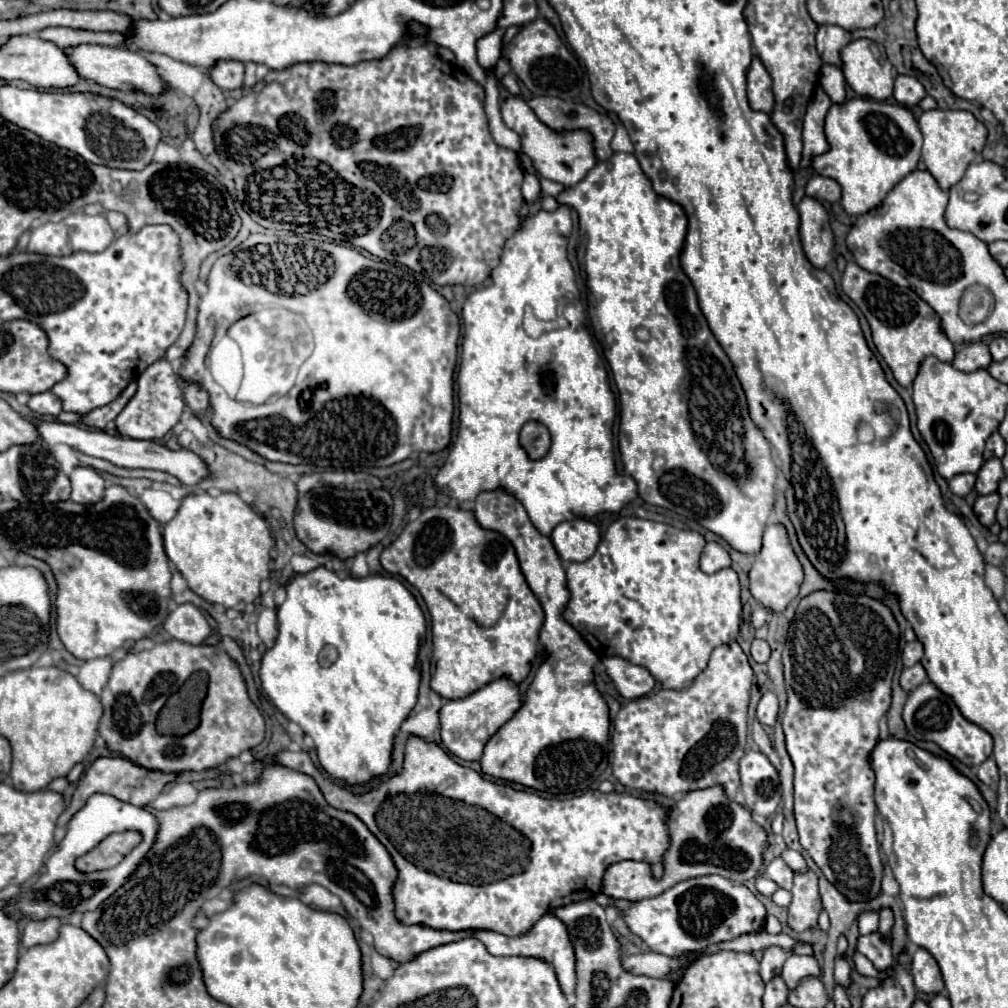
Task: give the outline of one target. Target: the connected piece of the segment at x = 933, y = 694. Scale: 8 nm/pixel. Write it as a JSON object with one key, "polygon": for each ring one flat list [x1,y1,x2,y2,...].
{"polygon":[[932,682,920,684,916,690,910,692,908,702,904,706,904,722,914,738,936,742,944,752,964,762,966,766,978,766,992,754,992,736,980,726,968,722,960,714,954,700,940,692]]}

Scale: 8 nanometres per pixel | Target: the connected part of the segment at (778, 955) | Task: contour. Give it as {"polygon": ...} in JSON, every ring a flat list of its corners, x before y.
{"polygon":[[770,946,764,950,764,956,760,960,760,976,764,982,772,980,772,976,780,974,780,968,784,966,784,960,788,958,788,950,780,948,780,946]]}

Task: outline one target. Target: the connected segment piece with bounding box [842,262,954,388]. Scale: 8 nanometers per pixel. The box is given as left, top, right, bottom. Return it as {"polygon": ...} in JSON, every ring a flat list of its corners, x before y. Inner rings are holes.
{"polygon":[[848,262,842,274,842,290,866,316,878,352,902,386,912,386,926,356,936,356,942,362,954,360,954,344,944,334,940,316,912,288,902,288,880,274,860,268,856,262]]}

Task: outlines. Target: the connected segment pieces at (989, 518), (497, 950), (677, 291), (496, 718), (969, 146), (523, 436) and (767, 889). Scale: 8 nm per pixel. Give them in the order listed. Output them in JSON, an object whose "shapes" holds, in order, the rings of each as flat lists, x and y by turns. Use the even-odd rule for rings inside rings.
{"shapes":[[[994,492,994,494,988,494,988,496,978,496,976,504,974,504,974,512,978,516,978,520,990,528,994,522,996,522,996,508,998,508,998,502,1000,502,1000,496]],[[554,914,542,916,532,926,532,930,528,930,522,936,508,938,504,934,492,932,492,930,476,930,474,932,474,938,478,938,486,946,486,950,490,954,494,954,494,956,536,956,536,958,542,958,542,960,550,962,556,968,556,976,560,980,562,992,564,994,572,994,574,992,574,988,576,988,576,970,574,970,576,958,574,958,574,946,572,946,572,940,570,940,570,934,568,934,566,924,560,918,556,918]],[[626,152,614,154,608,162,598,162,582,182,564,188,556,200,558,204,574,209,579,217,589,290,587,312,594,326,594,337,602,338,604,357,610,364,618,388,618,436,626,474,636,480,638,494,644,502,700,522,700,526,722,536,742,554,758,554,762,548,762,532,774,508,778,468,772,460,770,444,762,436,762,430,748,420,748,416,742,418,744,412,748,414,748,404,740,380,734,374,730,358,712,336,698,306,694,286,680,266,680,252,688,230,684,208,664,196,658,196,652,190,648,176,642,172,636,156],[640,326,648,328,648,342,640,342,636,338,634,332],[744,436,748,436,748,460,752,460,752,468,756,468,756,476,752,476,752,480,748,480,750,466,744,460]],[[498,678,474,694,460,700,446,700,440,708,440,736,444,748,462,760,480,760,484,744,496,730,506,724,522,706,522,694,518,684,510,678]],[[928,110,918,120,920,130,924,134,922,160,928,172,938,180,942,190,950,190,964,176,966,166,976,160,986,144,988,130,986,126,974,118,972,112,966,110]],[[526,422,520,430,520,446,528,452,530,460,542,458,550,448,550,432,540,422]],[[758,876,758,878,756,878,756,888,758,888,758,892,764,894,764,896,772,896,772,894,778,890,776,882,770,880,770,878,766,878,766,876]]]}

